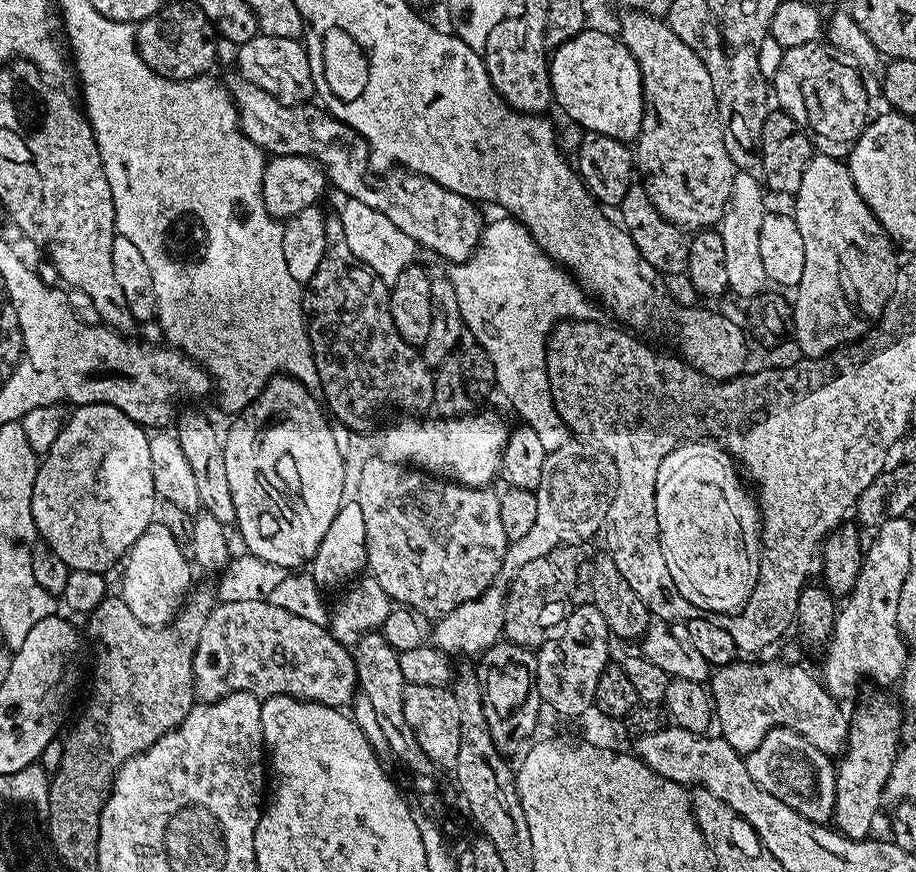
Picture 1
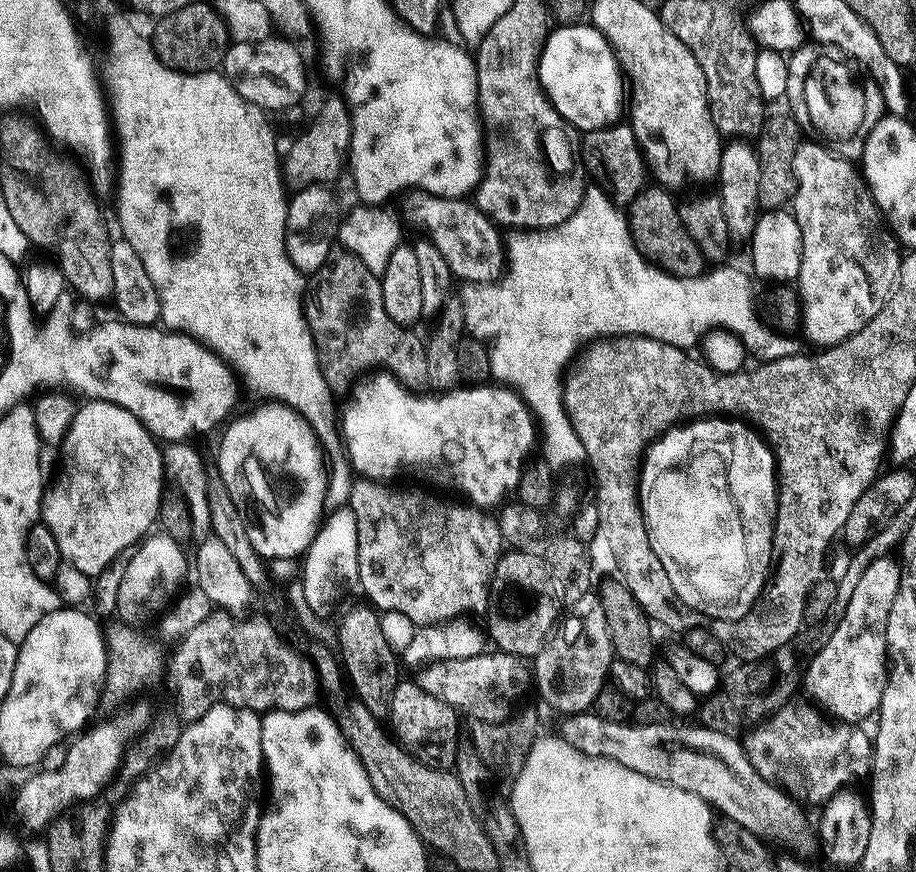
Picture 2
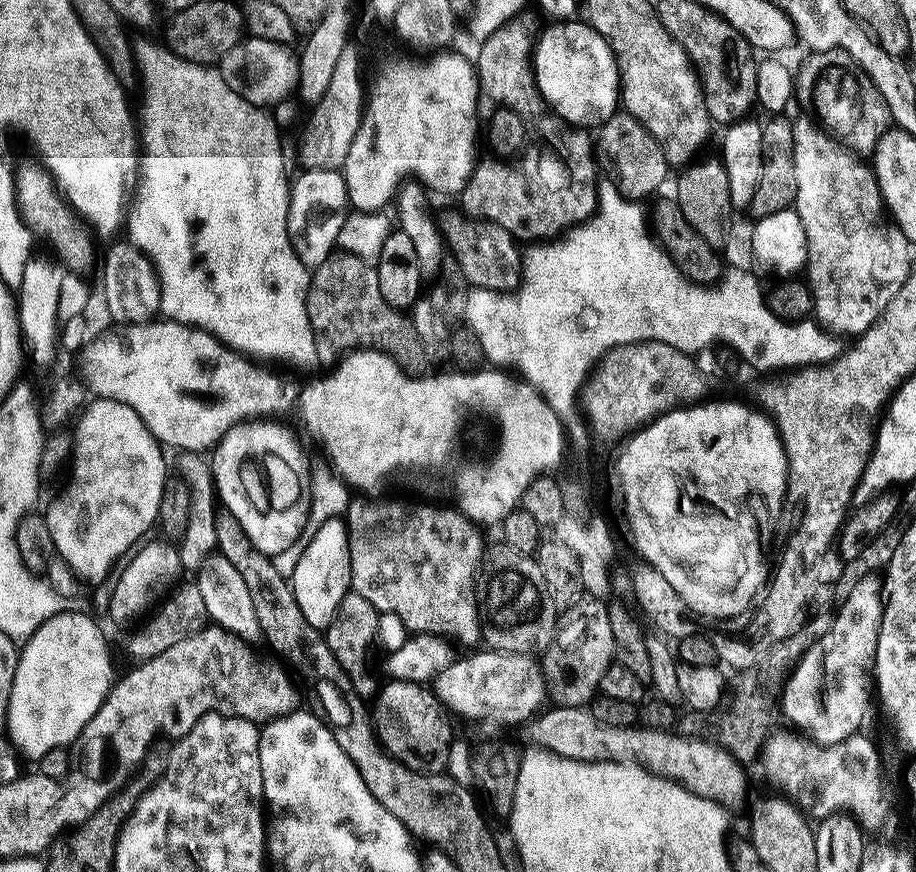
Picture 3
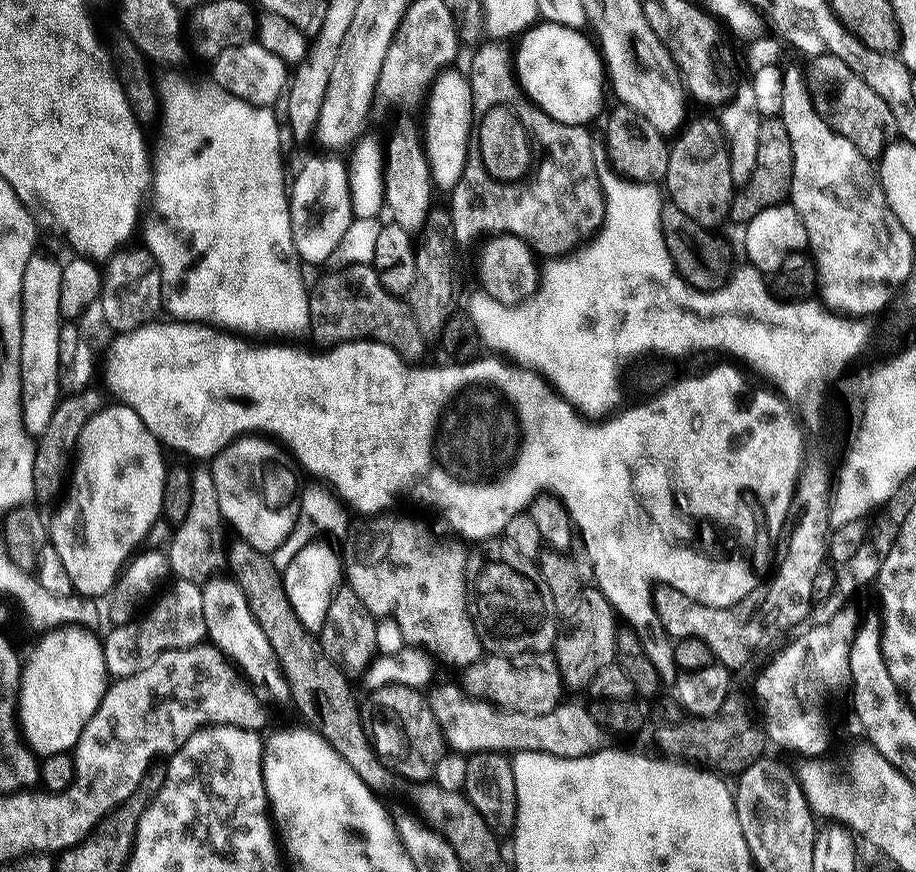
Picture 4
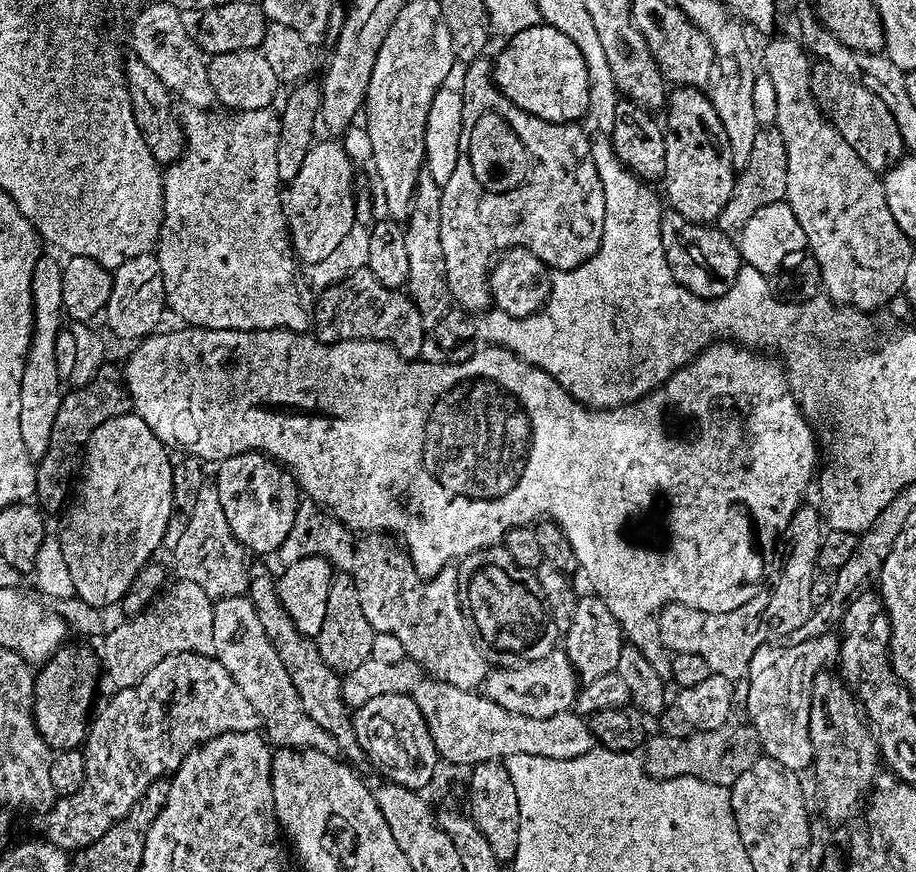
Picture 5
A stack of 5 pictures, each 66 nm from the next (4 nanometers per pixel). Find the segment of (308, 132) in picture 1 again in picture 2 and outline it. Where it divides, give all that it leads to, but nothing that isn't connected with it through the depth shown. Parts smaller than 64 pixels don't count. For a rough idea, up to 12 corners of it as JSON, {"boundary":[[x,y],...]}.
{"boundary":[[407,193],[408,220],[457,281],[501,275],[502,238],[475,203]]}

